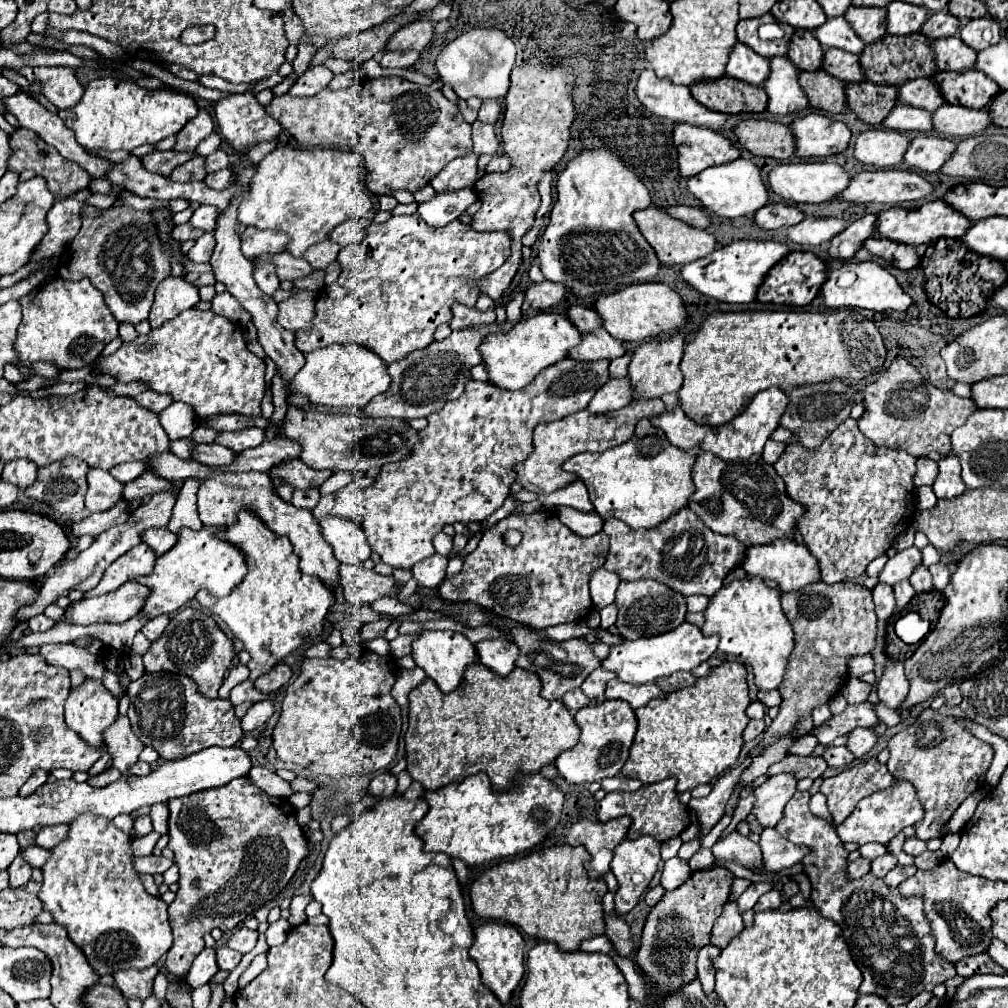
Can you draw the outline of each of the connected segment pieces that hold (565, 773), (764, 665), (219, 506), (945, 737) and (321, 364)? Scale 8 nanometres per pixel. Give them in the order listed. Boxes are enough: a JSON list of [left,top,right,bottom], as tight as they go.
[[554,700,636,784],[702,576,794,690],[197,472,340,590],[888,708,994,840],[292,344,392,410]]

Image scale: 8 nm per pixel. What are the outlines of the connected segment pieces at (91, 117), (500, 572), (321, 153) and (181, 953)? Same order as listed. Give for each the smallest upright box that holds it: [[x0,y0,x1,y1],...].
[[58,76,198,152],[438,510,606,628],[238,146,370,256],[166,778,308,982]]

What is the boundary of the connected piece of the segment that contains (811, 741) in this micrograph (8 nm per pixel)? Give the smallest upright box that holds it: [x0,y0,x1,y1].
[788,733,818,756]

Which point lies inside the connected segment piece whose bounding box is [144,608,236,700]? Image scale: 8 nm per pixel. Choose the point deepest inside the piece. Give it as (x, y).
(193, 645)

